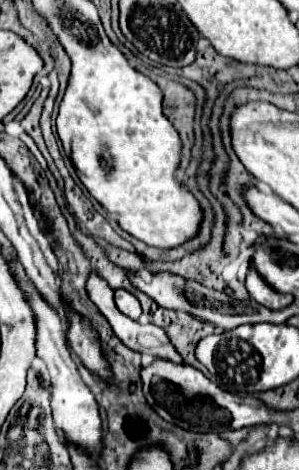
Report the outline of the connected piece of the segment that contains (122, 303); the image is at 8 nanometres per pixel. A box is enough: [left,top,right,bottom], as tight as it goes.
[115,290,141,320]

